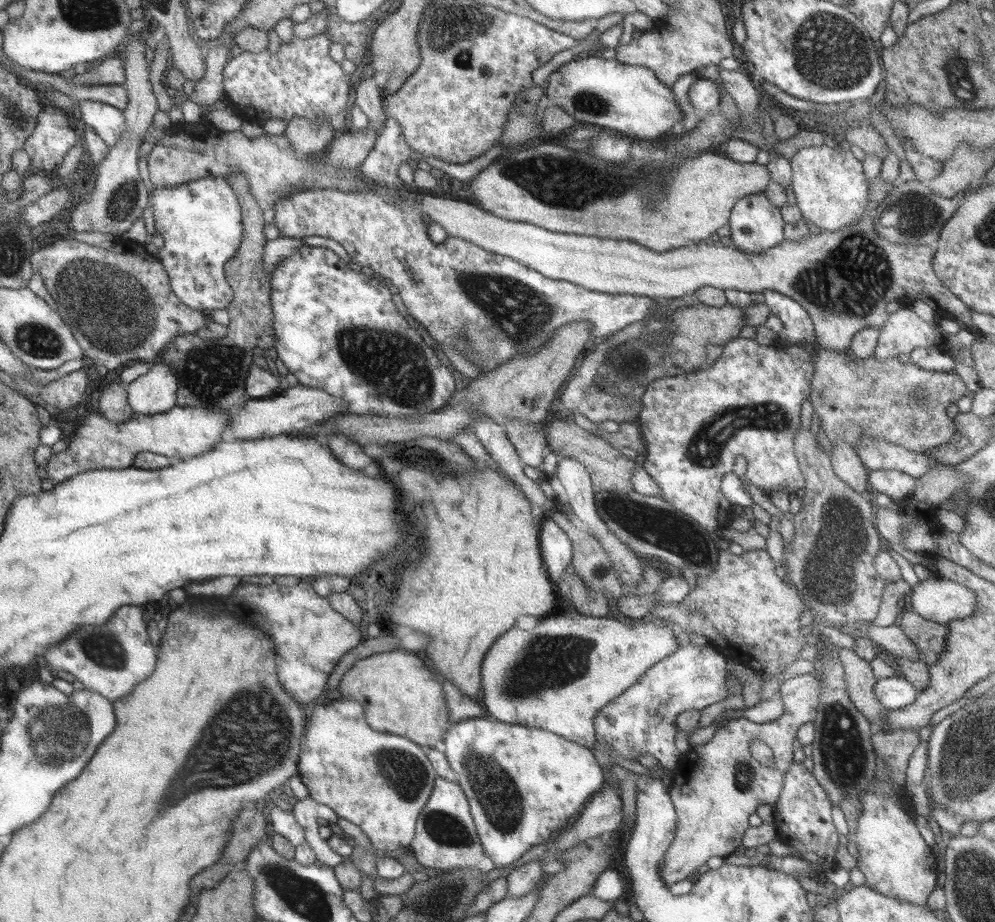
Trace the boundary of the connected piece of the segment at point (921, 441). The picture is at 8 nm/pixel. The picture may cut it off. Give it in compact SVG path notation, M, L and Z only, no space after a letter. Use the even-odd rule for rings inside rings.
M816 349L813 351L812 361L816 373L812 377L815 393L811 396L811 402L820 418L820 428L832 443L844 442L856 450L860 435L866 435L872 439L884 438L905 450L924 454L936 446L949 443L955 437L955 423L946 413L946 409L965 396L968 390L957 373L922 370L915 364L900 362L897 358L884 361L876 359L874 355L866 359L857 358L850 349L845 352Z

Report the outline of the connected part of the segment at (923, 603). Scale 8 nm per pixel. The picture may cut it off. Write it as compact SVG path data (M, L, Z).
M932 575L912 588L910 606L922 618L946 625L951 620L969 617L977 598L958 582Z

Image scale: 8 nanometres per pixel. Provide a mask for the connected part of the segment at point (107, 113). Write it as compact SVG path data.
M81 101L81 123L90 125L95 133L107 143L109 148L121 140L123 130L127 128L127 120L123 110L110 103Z

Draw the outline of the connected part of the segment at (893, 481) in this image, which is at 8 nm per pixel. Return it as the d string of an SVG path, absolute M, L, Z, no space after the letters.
M871 470L868 473L871 491L881 492L893 499L911 497L916 478L899 470Z

